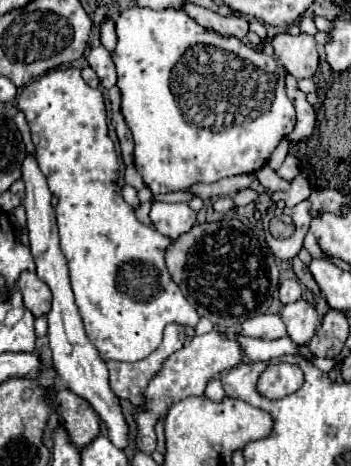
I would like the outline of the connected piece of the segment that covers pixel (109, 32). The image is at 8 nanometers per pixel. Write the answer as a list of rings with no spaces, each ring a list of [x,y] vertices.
[[[106,20],[106,22],[100,26],[100,42],[102,42],[102,46],[106,46],[110,52],[114,50],[114,46],[116,46],[116,28],[114,28],[114,22],[112,22],[112,20]]]

